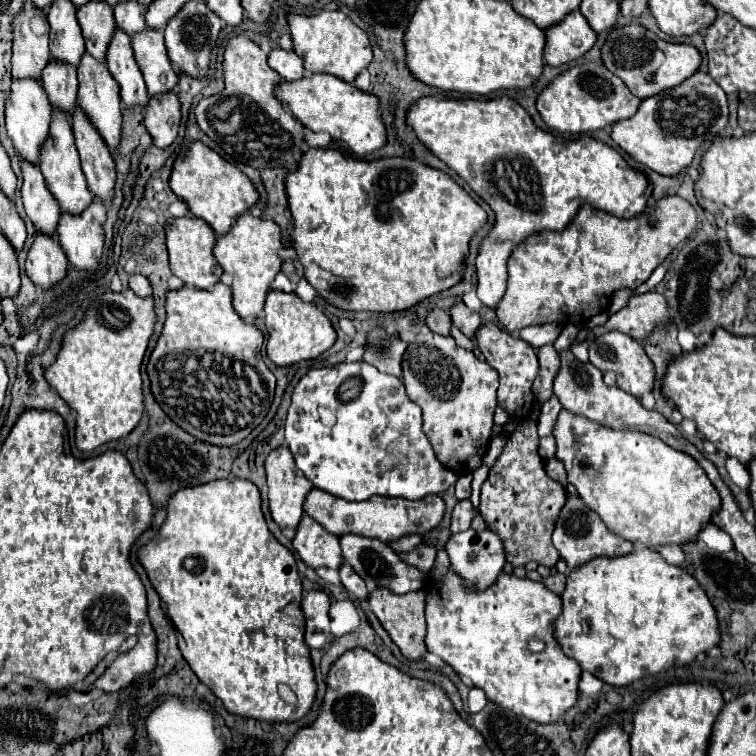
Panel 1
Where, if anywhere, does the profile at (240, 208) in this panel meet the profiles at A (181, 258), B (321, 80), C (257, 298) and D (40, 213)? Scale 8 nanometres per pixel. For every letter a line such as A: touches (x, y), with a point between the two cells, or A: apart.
A: touches (206, 223)
B: apart
C: touches (234, 223)
D: apart

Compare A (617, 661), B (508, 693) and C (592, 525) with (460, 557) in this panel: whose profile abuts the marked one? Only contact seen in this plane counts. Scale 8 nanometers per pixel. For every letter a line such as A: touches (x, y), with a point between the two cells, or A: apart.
A: apart
B: touches (474, 591)
C: apart

